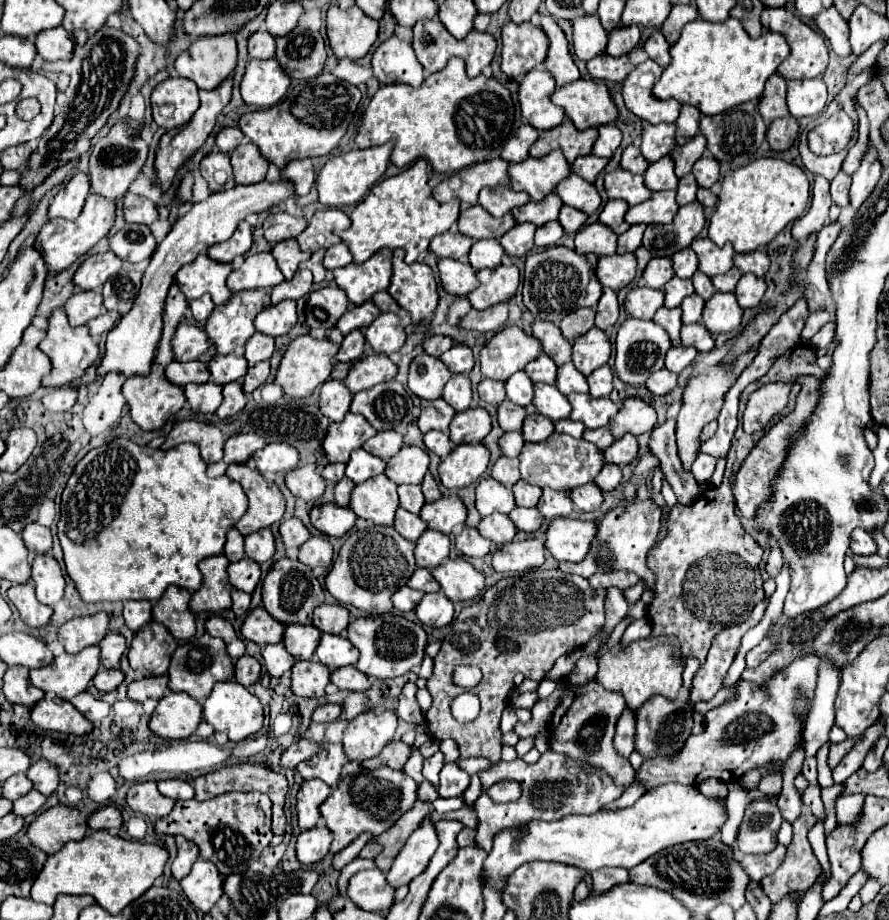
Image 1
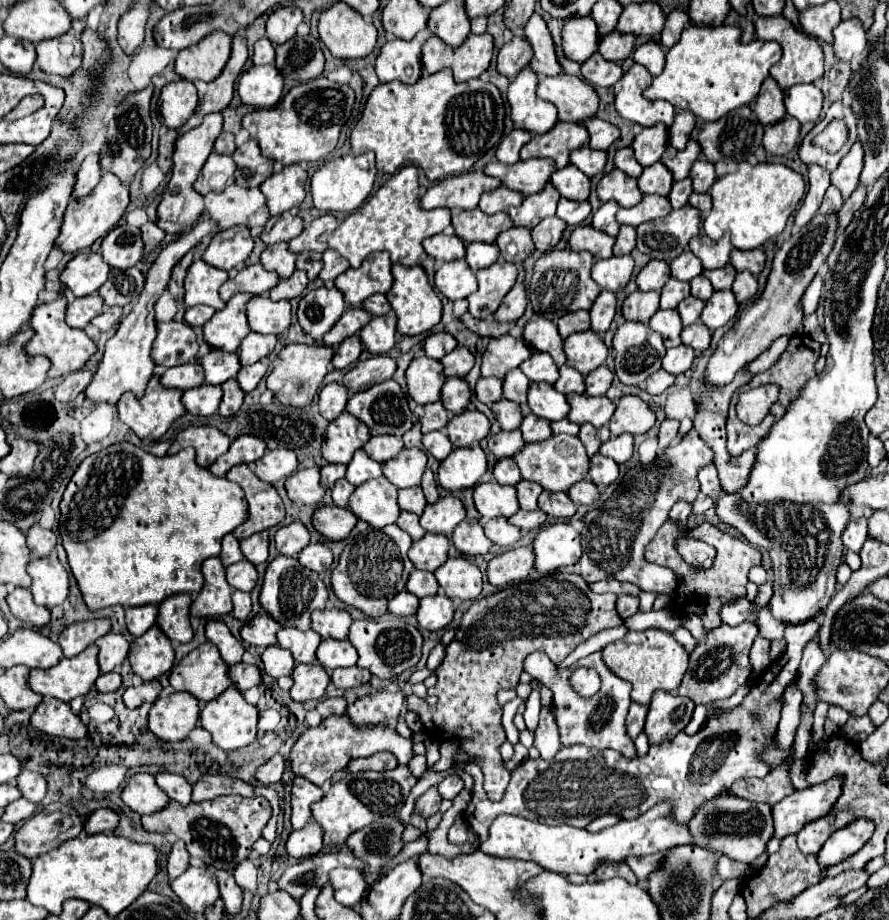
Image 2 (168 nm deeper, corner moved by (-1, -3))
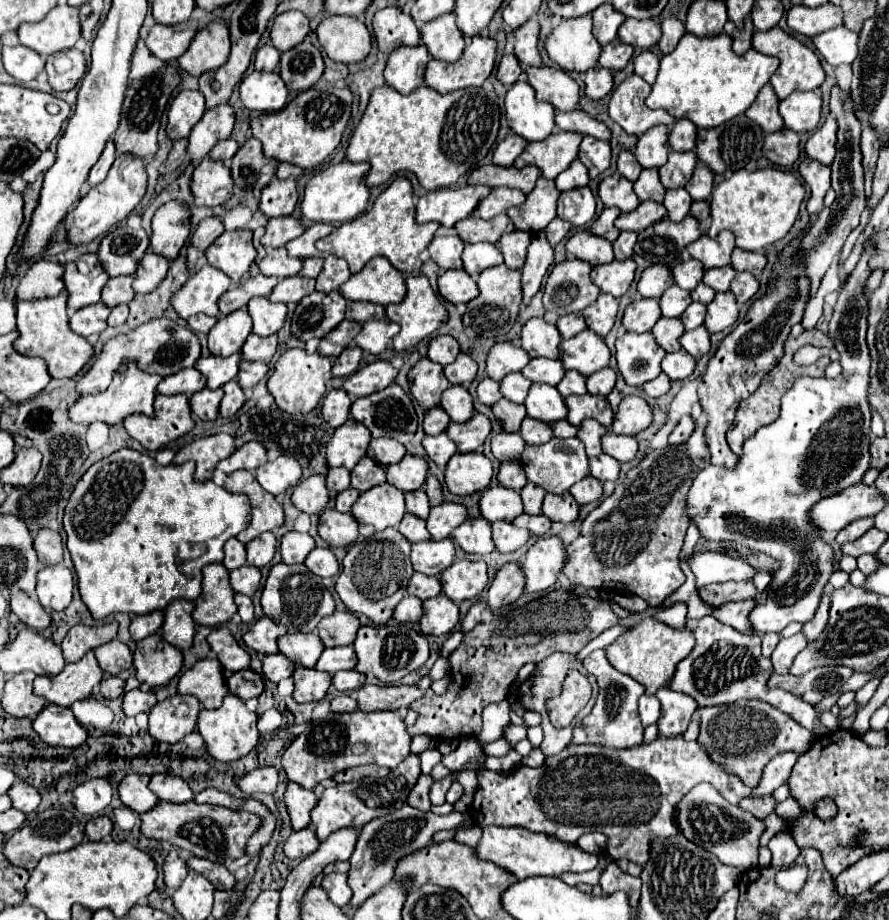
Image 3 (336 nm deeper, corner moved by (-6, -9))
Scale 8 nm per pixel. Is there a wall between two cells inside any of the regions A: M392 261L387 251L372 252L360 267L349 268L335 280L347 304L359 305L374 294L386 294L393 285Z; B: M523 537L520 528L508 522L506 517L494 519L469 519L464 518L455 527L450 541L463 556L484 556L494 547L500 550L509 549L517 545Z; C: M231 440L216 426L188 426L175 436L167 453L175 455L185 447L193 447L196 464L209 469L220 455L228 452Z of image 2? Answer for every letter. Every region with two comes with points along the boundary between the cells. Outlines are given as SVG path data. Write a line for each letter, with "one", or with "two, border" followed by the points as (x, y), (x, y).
A: one
B: two, border (482, 521), (485, 536), (494, 546)
C: one

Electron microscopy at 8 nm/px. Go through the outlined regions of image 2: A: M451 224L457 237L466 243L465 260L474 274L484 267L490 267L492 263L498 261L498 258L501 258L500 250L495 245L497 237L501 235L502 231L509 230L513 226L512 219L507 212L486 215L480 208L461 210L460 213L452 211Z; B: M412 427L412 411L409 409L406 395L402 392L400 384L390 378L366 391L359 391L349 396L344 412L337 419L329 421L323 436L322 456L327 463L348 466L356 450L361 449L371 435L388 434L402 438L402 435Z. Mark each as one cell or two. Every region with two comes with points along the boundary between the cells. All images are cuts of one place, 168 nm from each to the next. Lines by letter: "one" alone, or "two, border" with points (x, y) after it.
A: two, border (466, 243), (472, 241), (494, 243)
B: two, border (345, 411), (358, 418), (371, 434)

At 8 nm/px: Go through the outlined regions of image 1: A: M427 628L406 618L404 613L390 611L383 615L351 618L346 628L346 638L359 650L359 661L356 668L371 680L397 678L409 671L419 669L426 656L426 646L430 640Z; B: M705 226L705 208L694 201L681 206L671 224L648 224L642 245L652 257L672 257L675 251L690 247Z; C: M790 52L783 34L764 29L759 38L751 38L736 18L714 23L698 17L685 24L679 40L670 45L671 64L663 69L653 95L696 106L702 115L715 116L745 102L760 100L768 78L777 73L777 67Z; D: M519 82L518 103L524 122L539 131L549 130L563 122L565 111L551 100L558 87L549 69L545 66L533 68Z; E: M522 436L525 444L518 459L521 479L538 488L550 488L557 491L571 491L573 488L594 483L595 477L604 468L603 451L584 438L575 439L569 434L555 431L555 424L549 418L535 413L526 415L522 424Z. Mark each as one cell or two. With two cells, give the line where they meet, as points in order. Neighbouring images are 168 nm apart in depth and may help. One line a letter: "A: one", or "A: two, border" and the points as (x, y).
A: one
B: one
C: one
D: one
E: two, border (555, 432), (551, 433), (543, 441), (528, 441), (526, 443)

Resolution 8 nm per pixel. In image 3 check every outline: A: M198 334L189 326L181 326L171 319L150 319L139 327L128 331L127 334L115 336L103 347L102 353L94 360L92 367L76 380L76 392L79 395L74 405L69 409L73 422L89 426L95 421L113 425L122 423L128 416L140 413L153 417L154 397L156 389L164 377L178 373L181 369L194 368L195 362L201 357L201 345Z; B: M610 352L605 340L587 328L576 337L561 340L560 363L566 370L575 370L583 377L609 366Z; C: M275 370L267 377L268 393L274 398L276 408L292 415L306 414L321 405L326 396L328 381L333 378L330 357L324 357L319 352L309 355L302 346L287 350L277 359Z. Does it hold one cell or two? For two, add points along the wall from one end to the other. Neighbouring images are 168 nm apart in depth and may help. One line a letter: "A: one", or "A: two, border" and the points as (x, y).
A: two, border (163, 378), (159, 374), (141, 369), (133, 359), (125, 359), (105, 390), (79, 396)
B: one
C: one

